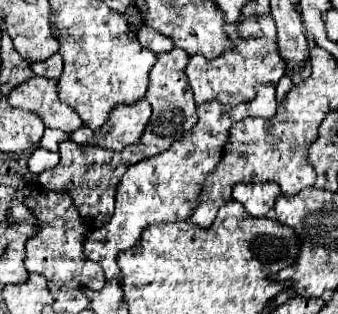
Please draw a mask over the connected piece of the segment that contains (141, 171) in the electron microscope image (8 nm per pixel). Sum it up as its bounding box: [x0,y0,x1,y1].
[85,83,277,279]

